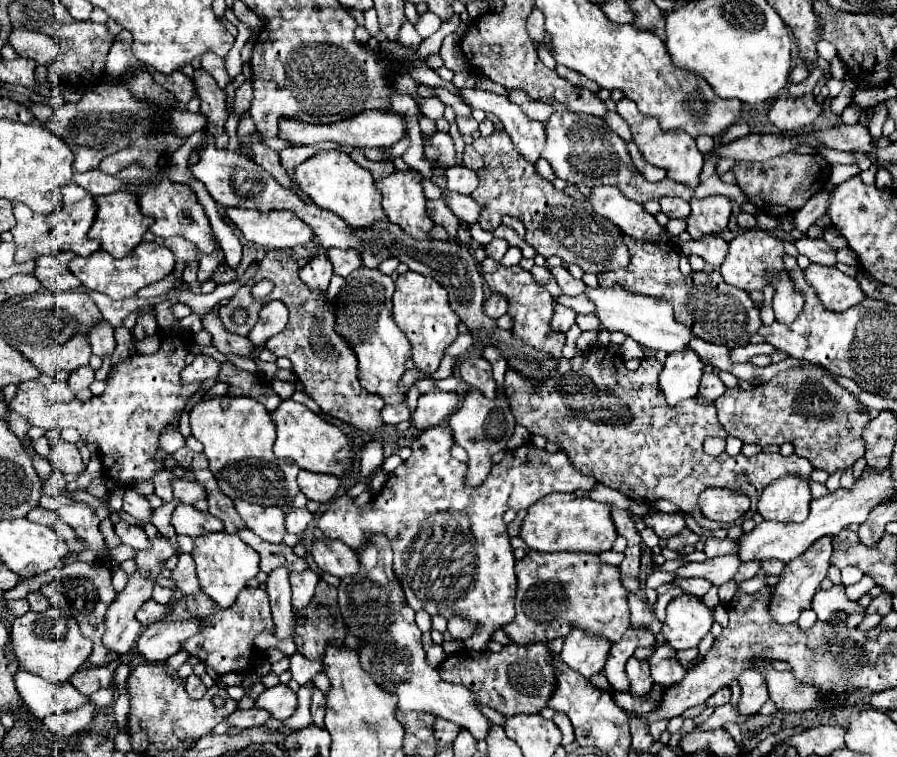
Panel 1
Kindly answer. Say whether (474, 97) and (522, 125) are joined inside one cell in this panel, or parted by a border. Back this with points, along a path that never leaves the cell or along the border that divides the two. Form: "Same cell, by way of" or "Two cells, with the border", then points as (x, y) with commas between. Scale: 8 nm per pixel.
Same cell, by way of (520, 120)

